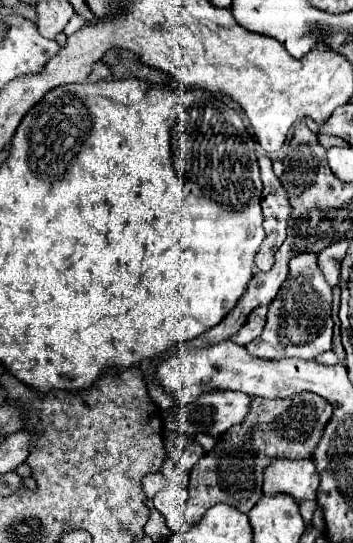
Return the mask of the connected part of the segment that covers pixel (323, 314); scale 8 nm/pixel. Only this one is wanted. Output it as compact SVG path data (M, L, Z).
M298 254L290 260L290 274L282 284L278 296L268 306L266 328L258 340L252 340L246 348L250 354L262 360L280 358L304 358L316 356L332 348L332 288L326 284L322 272L316 266L316 254Z

